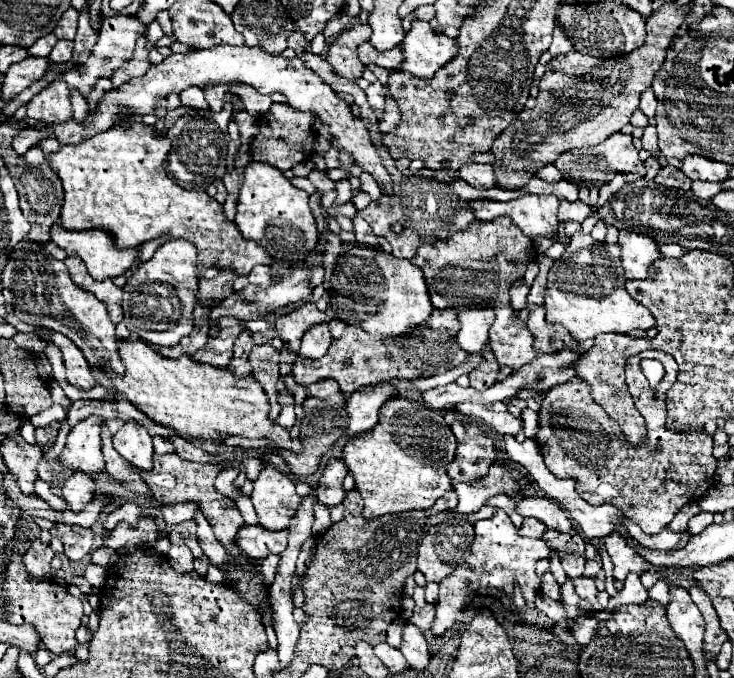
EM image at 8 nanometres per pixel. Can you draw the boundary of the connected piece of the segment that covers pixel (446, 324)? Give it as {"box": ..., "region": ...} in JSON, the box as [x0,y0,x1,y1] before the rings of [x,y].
{"box":[418,308,458,330],"region":[[[446,308],[446,310],[434,310],[432,316],[428,318],[428,322],[424,322],[426,326],[419,326],[418,328],[442,328],[442,330],[458,330],[458,310],[456,308]]]}

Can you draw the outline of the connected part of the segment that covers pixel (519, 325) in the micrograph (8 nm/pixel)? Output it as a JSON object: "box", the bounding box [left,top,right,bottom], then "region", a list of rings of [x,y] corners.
{"box":[490,304,536,372],"region":[[[510,304],[496,306],[496,322],[490,328],[490,348],[500,366],[510,366],[518,372],[522,366],[536,358],[532,348],[534,336],[526,324],[518,320],[517,312]]]}

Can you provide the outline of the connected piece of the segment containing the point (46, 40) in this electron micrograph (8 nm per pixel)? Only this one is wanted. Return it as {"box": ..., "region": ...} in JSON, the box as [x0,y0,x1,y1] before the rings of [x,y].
{"box":[28,34,56,56],"region":[[[50,34],[50,36],[44,36],[44,38],[38,40],[32,48],[28,48],[28,54],[30,54],[30,56],[48,56],[48,54],[52,52],[54,44],[56,44],[56,40],[54,40],[52,34]]]}

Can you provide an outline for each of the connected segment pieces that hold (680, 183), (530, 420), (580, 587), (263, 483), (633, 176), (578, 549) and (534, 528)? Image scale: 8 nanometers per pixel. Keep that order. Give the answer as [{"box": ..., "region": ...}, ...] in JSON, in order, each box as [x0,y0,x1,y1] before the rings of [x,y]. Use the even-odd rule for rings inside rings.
[{"box":[654,166,692,190],"region":[[[664,166],[656,178],[654,178],[656,184],[662,184],[662,186],[668,186],[668,188],[682,188],[682,190],[690,190],[690,184],[692,180],[684,176],[684,172],[676,170],[674,166]]]},{"box":[522,408,538,438],"region":[[[526,408],[522,412],[522,422],[524,422],[524,436],[526,438],[536,438],[536,432],[538,432],[538,414],[532,412],[530,408]]]},{"box":[572,576,598,602],"region":[[[580,576],[580,578],[574,578],[572,584],[574,584],[574,590],[576,590],[576,594],[578,594],[580,598],[584,598],[584,600],[588,600],[588,602],[596,602],[598,590],[596,590],[596,584],[594,584],[592,578],[582,578],[582,576]]]},{"box":[252,464,300,530],"region":[[[268,464],[254,480],[252,504],[266,530],[286,530],[300,506],[300,496],[288,474]]]},{"box":[556,132,646,184],"region":[[[620,132],[610,136],[598,146],[564,152],[556,160],[556,168],[560,170],[562,180],[568,180],[572,184],[608,184],[614,178],[614,174],[626,174],[628,182],[634,182],[646,174],[644,164],[638,158],[638,150],[632,144],[632,136],[626,136]]]},{"box":[542,530,586,556],"region":[[[548,530],[542,536],[542,540],[550,548],[550,552],[556,552],[558,556],[566,556],[566,554],[584,556],[584,544],[586,542],[578,530],[570,530],[568,534],[560,534],[558,530]]]},{"box":[518,518,548,538],"region":[[[526,518],[526,520],[524,520],[524,526],[518,530],[518,534],[528,536],[528,538],[540,538],[546,530],[548,530],[546,524],[542,524],[542,522],[534,520],[534,518]]]}]

